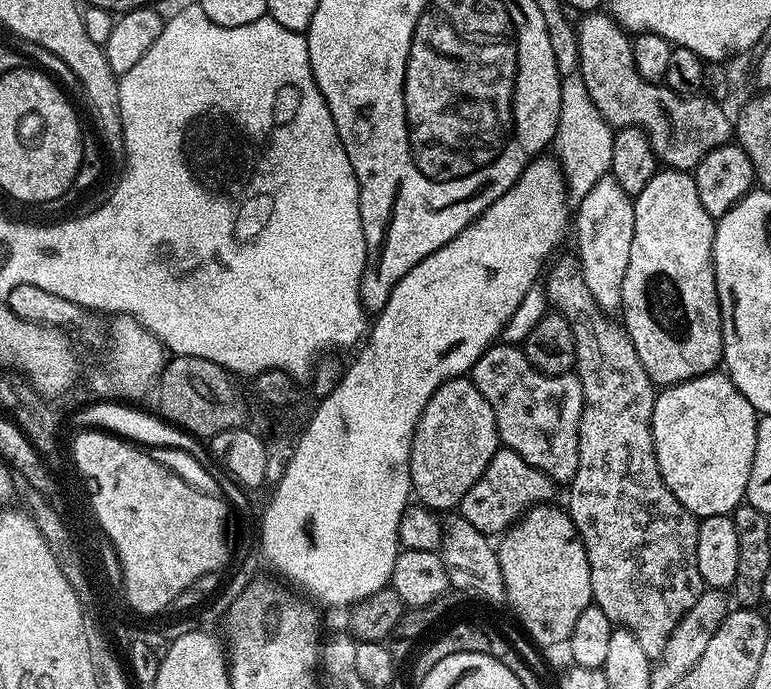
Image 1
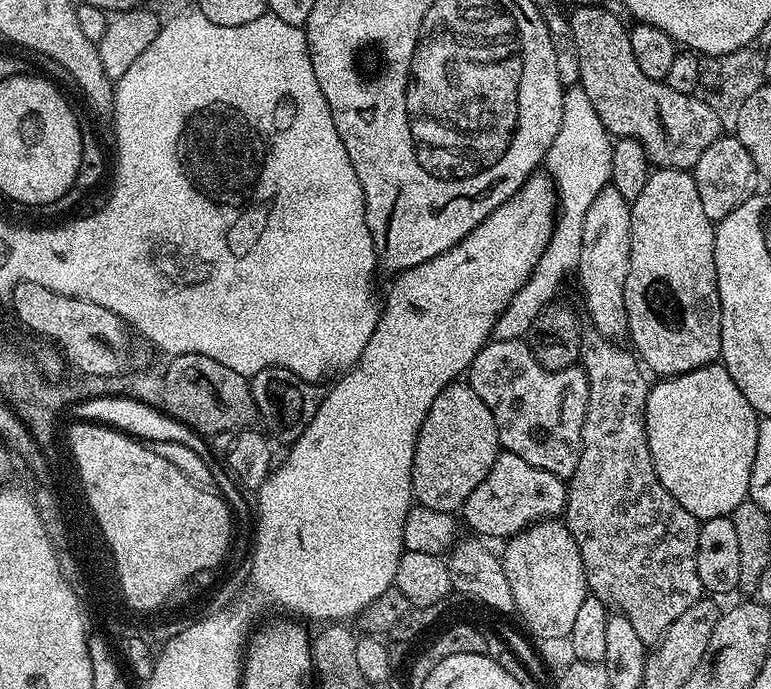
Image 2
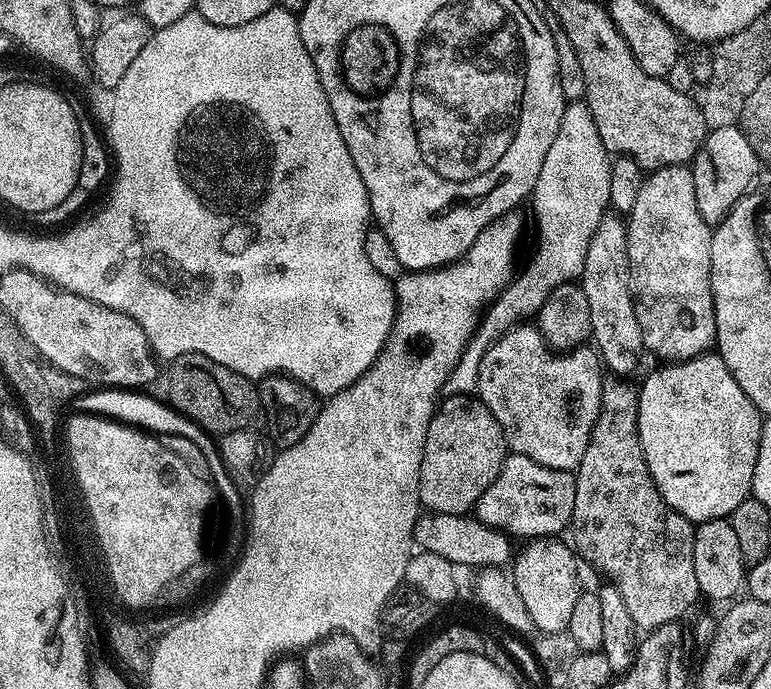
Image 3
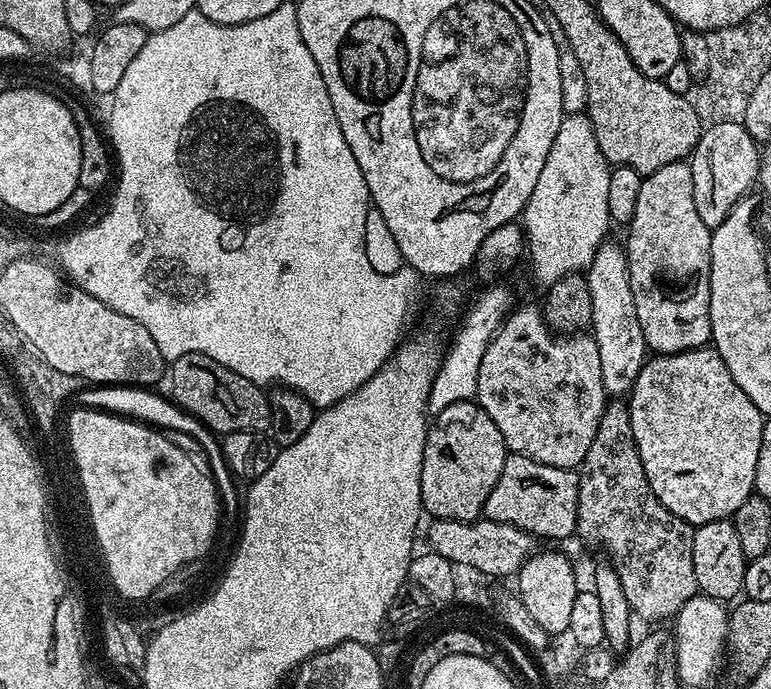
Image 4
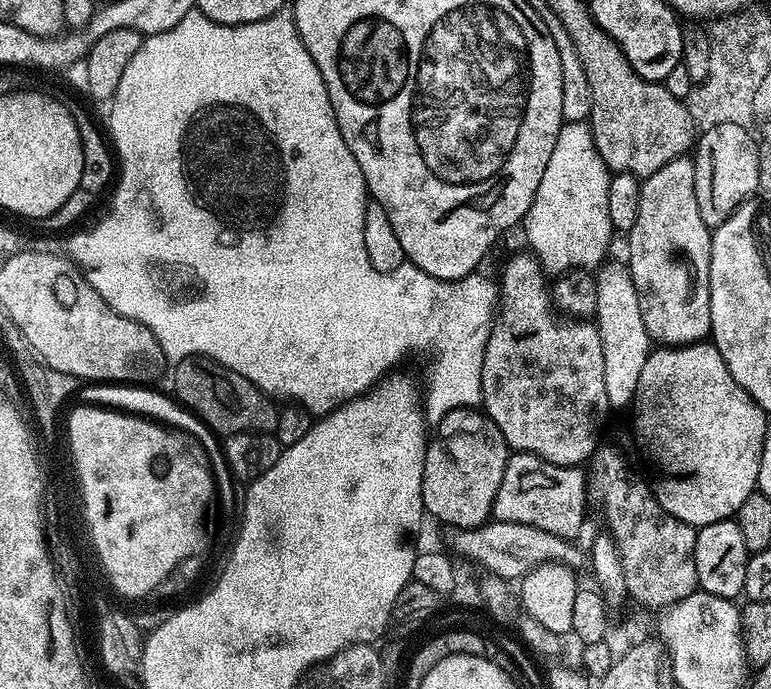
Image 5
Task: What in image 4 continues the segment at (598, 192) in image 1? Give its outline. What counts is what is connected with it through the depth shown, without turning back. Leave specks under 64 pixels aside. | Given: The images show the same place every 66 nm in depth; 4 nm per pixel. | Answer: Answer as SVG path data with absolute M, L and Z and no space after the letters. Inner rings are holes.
M605 241L596 251L591 264L585 271L591 300L591 333L598 346L602 363L604 391L611 397L627 395L644 367L648 354L641 323L634 307L633 291L630 290L628 257L620 245Z

